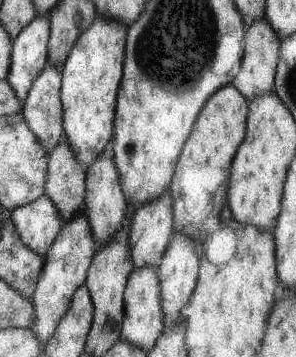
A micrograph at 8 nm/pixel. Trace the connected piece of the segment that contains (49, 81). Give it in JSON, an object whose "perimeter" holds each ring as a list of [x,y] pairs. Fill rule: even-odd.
{"perimeter":[[[46,63],[34,79],[22,104],[27,127],[37,136],[47,154],[57,145],[58,139],[64,136],[60,70],[61,68]]]}

